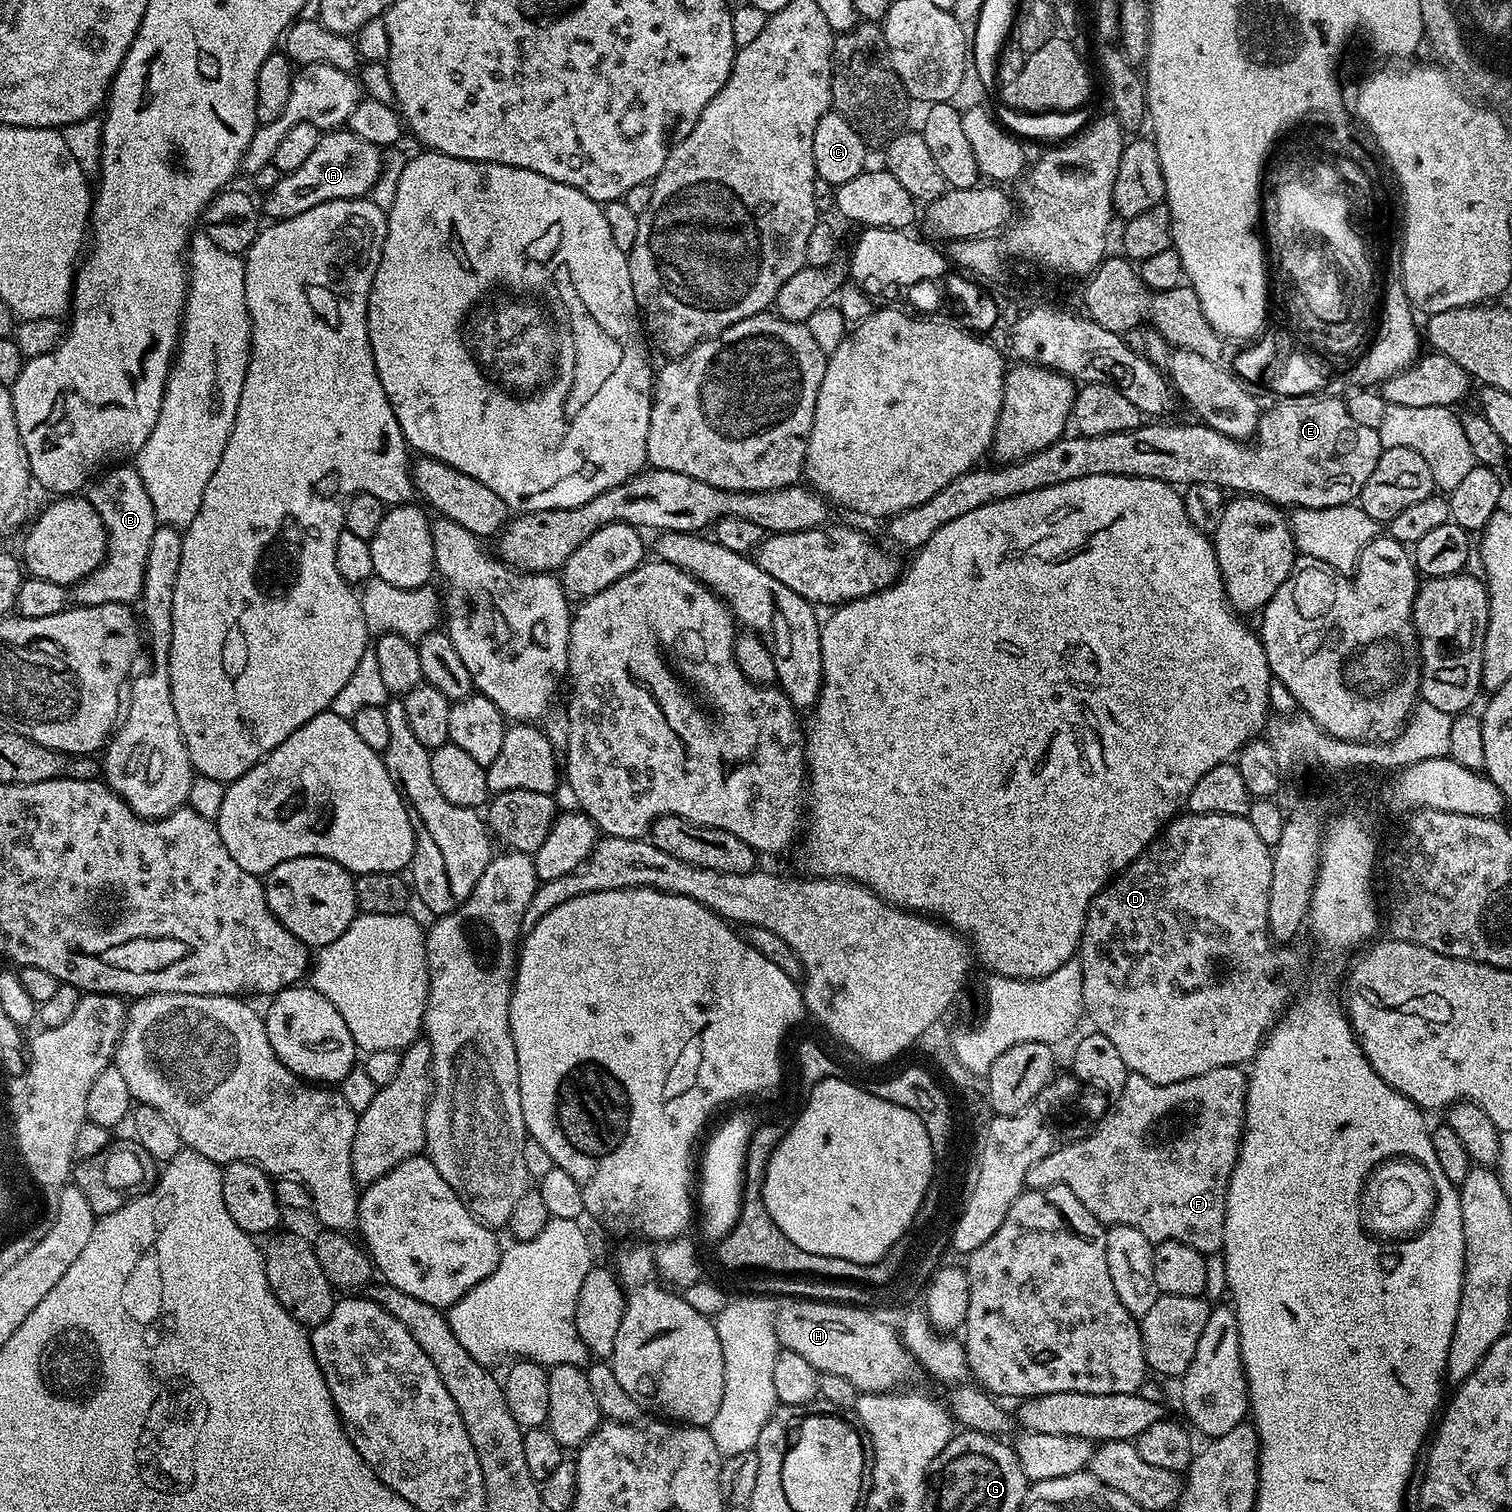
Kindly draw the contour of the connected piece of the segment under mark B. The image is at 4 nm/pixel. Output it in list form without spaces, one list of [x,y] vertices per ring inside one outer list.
[[[112,466],[91,481],[86,495],[106,526],[108,552],[91,574],[71,585],[71,599],[80,606],[131,605],[139,601],[142,594],[146,554],[150,554],[150,542],[158,526],[150,494],[146,494],[146,486],[142,486],[142,478],[136,473],[135,467]]]

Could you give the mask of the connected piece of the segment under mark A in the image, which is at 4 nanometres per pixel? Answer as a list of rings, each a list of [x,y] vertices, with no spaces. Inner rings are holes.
[[[328,130],[323,133],[310,158],[298,166],[298,170],[279,177],[280,181],[273,186],[262,200],[265,213],[272,215],[273,221],[294,218],[314,206],[327,200],[358,200],[371,193],[374,182],[378,182],[384,171],[386,160],[381,149],[370,142],[362,142],[358,134],[347,130]]]

